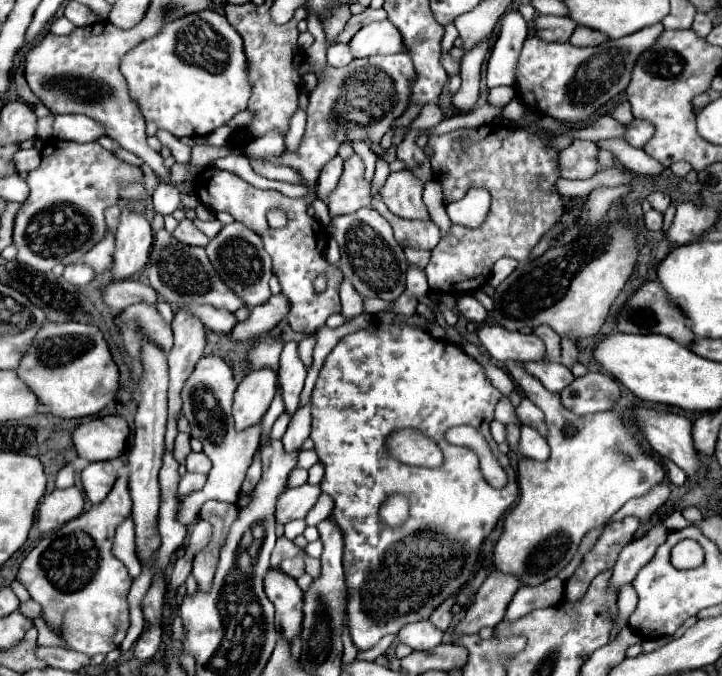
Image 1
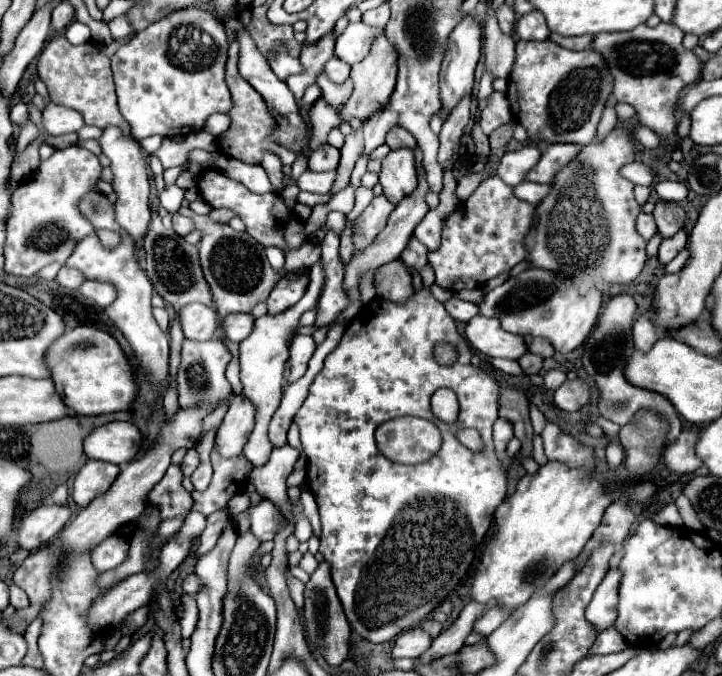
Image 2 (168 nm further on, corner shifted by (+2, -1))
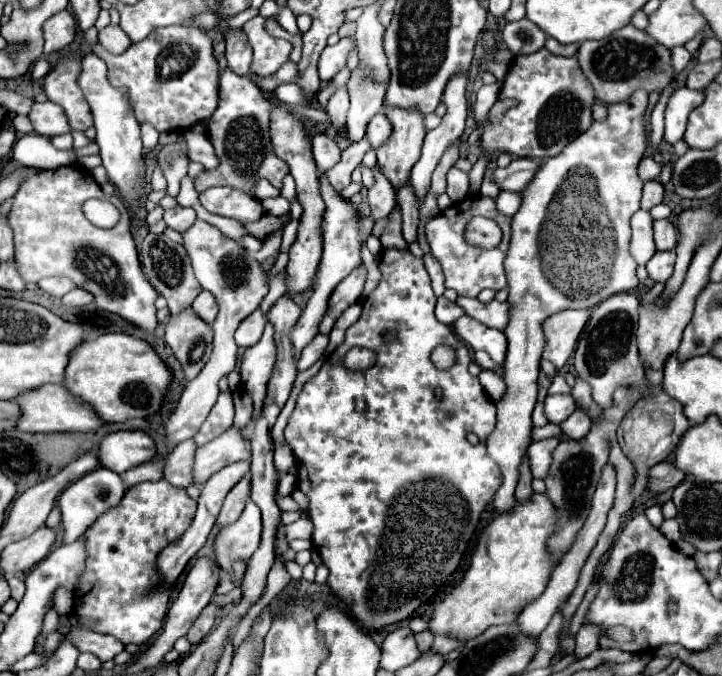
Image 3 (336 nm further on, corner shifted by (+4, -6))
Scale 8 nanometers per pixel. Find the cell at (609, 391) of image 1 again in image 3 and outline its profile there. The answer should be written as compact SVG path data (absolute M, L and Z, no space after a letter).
M557 394L545 398L545 418L551 424L561 424L575 410L575 400L569 394Z

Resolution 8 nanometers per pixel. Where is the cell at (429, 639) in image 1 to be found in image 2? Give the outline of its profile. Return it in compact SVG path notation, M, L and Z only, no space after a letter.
M421 627L403 631L395 637L395 647L393 647L393 659L397 657L411 657L417 659L421 653L429 649L433 639L429 639L429 633L425 633Z

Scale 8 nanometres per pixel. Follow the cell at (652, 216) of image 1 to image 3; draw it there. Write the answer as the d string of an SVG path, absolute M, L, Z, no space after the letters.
M647 210L635 212L631 218L633 238L631 238L631 256L639 266L647 264L647 260L657 252L653 242L653 218Z

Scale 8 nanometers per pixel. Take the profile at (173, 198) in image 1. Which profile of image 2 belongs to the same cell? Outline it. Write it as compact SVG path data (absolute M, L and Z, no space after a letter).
M167 185L163 189L163 193L159 195L159 205L163 209L167 209L167 213L177 213L179 207L181 207L181 201L183 201L183 189L177 187L177 185Z

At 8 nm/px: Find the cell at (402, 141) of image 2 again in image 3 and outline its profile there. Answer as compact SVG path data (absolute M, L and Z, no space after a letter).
M381 112L375 114L375 118L371 118L371 122L367 124L367 134L365 136L369 138L373 148L379 148L391 136L391 122Z

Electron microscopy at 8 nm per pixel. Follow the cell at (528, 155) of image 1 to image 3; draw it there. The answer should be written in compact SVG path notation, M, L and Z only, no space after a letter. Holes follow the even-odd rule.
M473 196L461 204L453 204L451 206L453 212L447 208L443 210L439 216L435 216L431 222L427 222L425 226L425 234L427 234L427 242L431 246L431 252L439 258L443 272L445 272L445 286L457 290L459 296L469 296L469 298L477 298L477 294L485 288L491 288L495 292L503 290L507 286L505 280L505 270L503 270L503 260L507 256L507 248L509 248L509 238L511 238L511 218L503 216L497 206L495 200L485 198L485 196ZM473 216L487 216L493 218L501 230L503 230L503 240L501 246L495 250L481 250L481 248L473 248L467 242L463 242L463 230L467 226L467 222Z

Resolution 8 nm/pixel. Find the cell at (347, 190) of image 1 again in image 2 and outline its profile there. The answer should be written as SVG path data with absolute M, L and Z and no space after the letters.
M353 131L349 137L345 137L345 145L341 147L341 161L339 161L337 177L335 177L335 183L329 191L329 195L335 195L349 185L351 171L353 171L353 167L361 155L363 155L363 133Z

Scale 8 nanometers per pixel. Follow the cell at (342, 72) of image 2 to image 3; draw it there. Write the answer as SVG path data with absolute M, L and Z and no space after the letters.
M341 86L341 88L337 88L337 92L331 96L331 100L327 104L327 114L329 114L331 126L335 130L343 130L345 128L347 108L349 108L349 96L347 96L345 86Z

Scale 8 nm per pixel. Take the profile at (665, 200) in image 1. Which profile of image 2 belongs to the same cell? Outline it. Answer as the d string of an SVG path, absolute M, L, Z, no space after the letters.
M657 201L653 217L655 217L655 223L657 223L657 231L663 237L675 235L685 223L683 209L673 201Z

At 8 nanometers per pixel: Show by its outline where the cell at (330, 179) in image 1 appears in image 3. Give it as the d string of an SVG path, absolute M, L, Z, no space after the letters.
M317 134L317 136L313 136L313 156L321 170L329 170L339 162L341 148L337 146L337 142L333 138L329 138L325 134Z

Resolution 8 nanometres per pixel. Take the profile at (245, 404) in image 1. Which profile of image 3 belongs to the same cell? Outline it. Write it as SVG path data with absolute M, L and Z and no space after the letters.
M231 426L225 434L221 434L213 442L195 450L191 484L203 484L209 476L213 476L217 470L225 468L227 464L233 464L239 460L249 460L249 458L251 458L249 440L245 440L243 434L239 434L239 430L235 426Z

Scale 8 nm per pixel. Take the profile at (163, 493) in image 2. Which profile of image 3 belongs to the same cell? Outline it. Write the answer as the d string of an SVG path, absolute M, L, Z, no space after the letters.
M165 480L141 482L127 490L121 504L97 518L97 522L85 532L83 540L87 544L87 562L83 574L79 574L79 586L75 586L75 606L73 614L83 614L91 618L91 630L99 634L111 634L125 644L145 644L163 626L169 608L169 596L173 586L163 586L163 578L157 574L159 552L177 542L187 526L193 522L197 502L193 502L185 488L171 486Z

